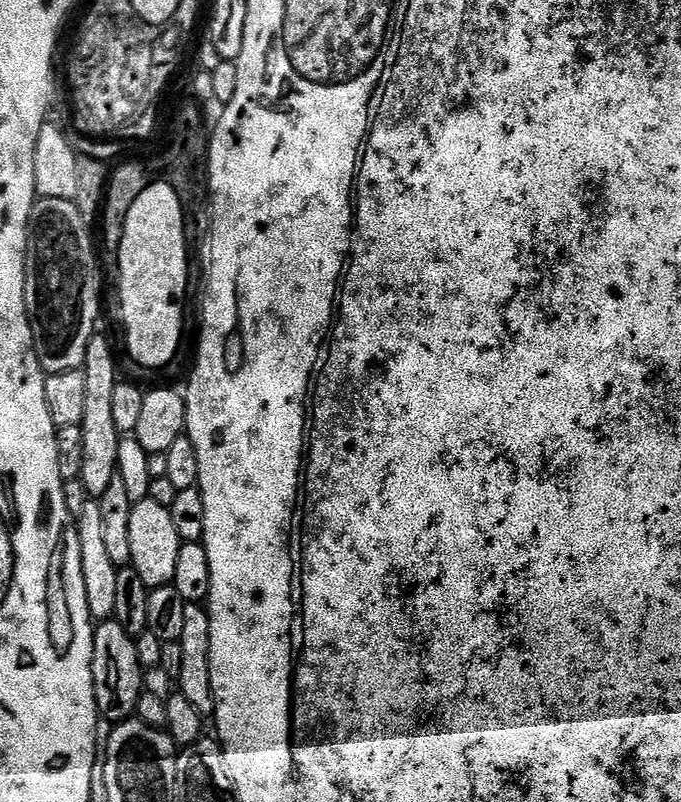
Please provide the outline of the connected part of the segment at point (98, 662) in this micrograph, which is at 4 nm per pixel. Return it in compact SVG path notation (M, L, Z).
M109 618L95 625L92 633L92 681L96 710L101 717L111 722L129 719L136 711L136 704L142 695L142 669L136 653L136 641L126 634L126 630L115 618Z

